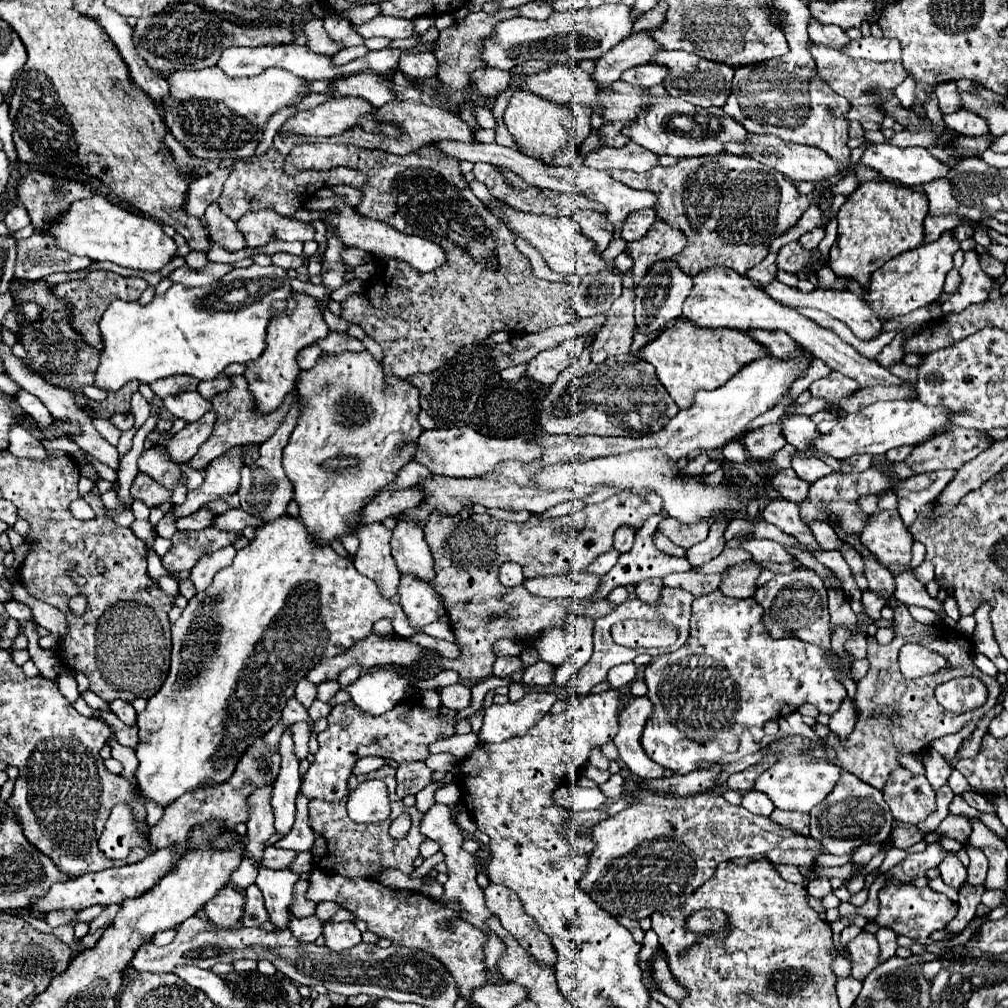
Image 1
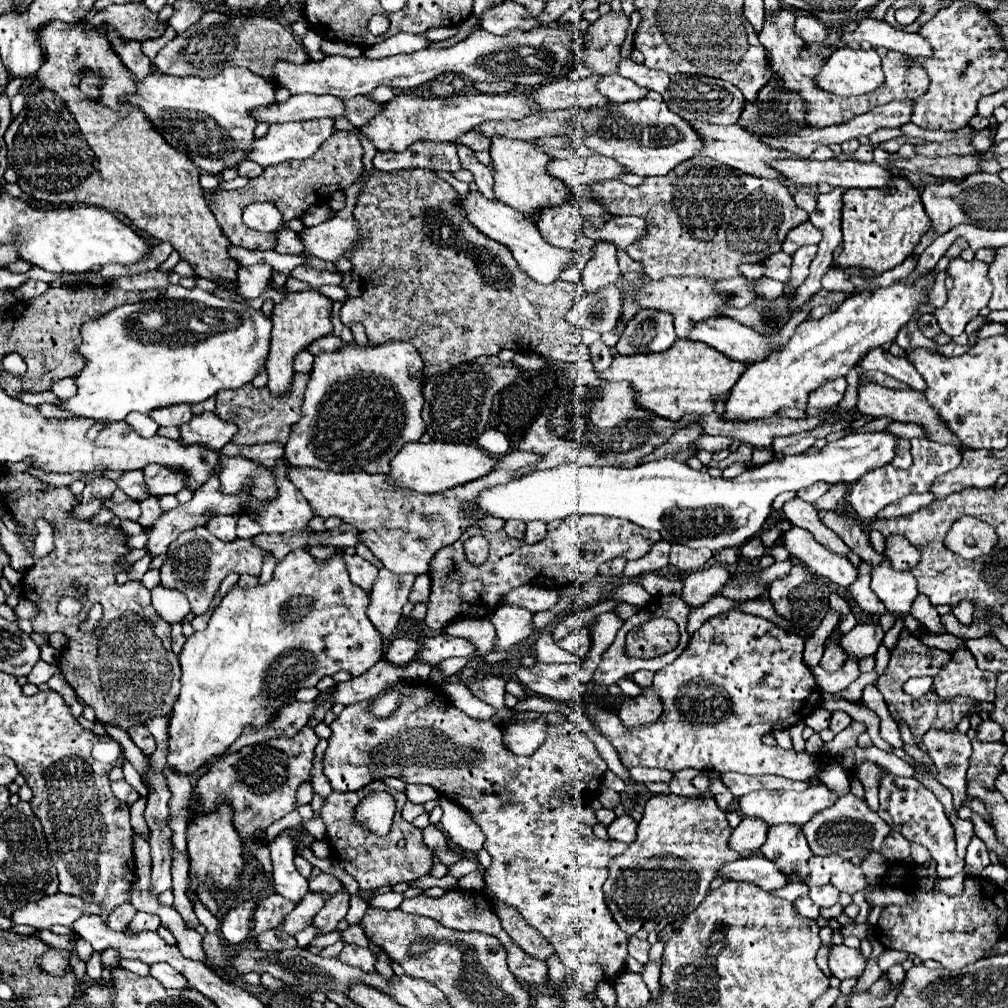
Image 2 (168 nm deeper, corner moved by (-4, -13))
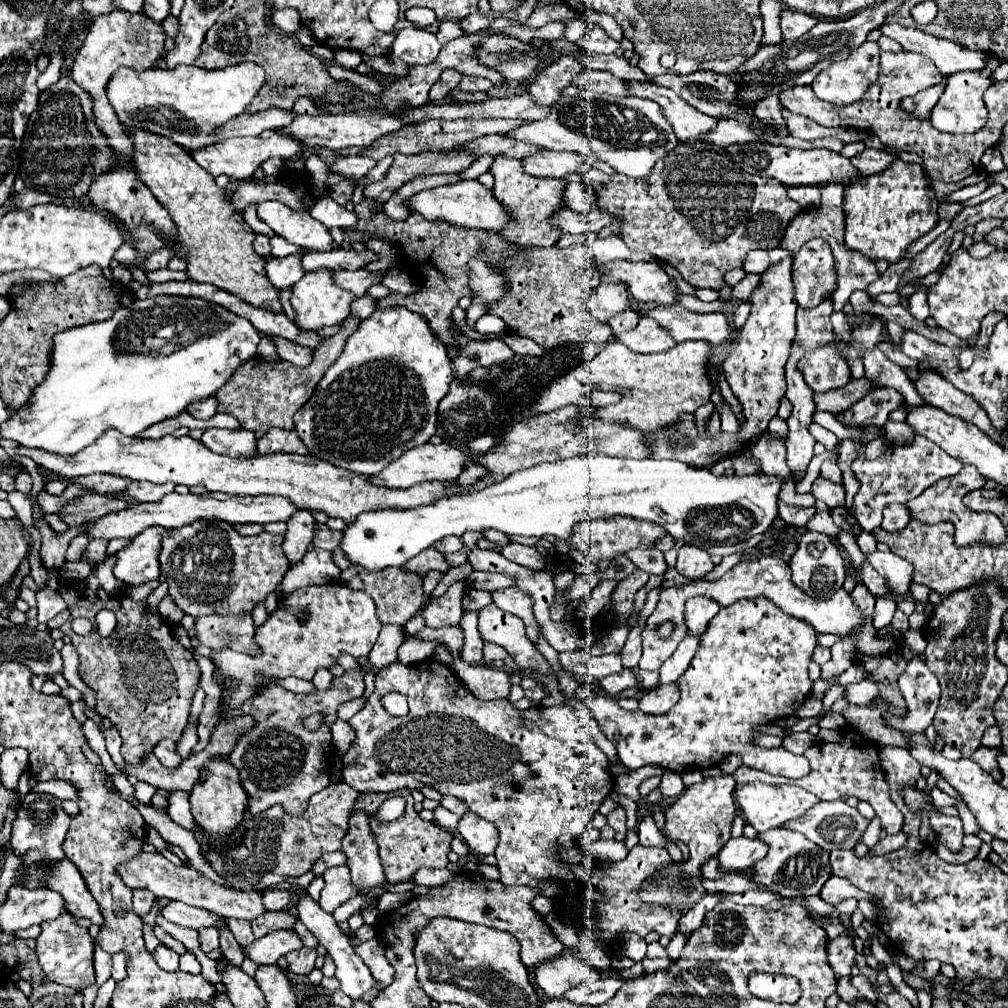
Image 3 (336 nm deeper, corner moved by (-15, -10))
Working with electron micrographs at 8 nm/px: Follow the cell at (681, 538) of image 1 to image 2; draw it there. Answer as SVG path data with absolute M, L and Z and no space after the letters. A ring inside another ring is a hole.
M673 544L669 552L669 564L681 572L695 572L703 568L711 560L711 556L713 556L711 550L693 550L689 546Z

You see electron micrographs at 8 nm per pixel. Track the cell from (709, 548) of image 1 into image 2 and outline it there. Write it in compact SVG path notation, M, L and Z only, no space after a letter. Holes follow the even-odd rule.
M711 564L705 566L697 572L691 572L685 580L683 580L683 600L689 608L701 608L703 604L707 604L727 582L729 572L725 570L725 566L721 564Z

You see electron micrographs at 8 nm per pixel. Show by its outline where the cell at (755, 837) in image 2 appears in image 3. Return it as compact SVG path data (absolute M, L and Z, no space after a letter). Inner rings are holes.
M744 835L730 839L728 845L724 845L724 849L720 851L720 865L726 871L740 871L746 869L750 865L754 865L758 859L762 859L768 853L768 845L764 841L760 841L760 837L756 839L748 839Z

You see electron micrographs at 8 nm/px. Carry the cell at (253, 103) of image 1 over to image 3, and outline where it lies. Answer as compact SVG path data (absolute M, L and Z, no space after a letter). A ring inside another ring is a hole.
M244 61L232 67L224 67L224 69L200 69L194 65L178 65L176 69L148 69L148 71L136 71L136 69L118 69L110 83L108 83L108 99L112 103L112 107L116 109L116 115L120 117L120 123L130 129L130 127L138 127L138 129L146 129L164 137L170 137L174 143L182 145L188 151L196 151L202 149L206 145L212 145L218 141L218 127L228 123L230 119L242 115L250 103L254 101L254 97L258 95L258 91L262 89L266 81L266 73L260 65Z

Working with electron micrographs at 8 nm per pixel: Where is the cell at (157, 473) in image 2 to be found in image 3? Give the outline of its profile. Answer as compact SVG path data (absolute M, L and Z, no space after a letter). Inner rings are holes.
M134 481L126 493L136 497L138 501L142 503L148 503L148 501L160 501L164 495L172 493L174 491L174 485L170 483L162 483L162 485L154 485L154 483L148 483L148 481Z

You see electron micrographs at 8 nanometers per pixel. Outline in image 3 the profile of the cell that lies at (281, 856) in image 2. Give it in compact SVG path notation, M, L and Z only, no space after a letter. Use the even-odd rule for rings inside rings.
M298 889L296 893L296 913L298 913L298 919L312 931L312 935L320 941L320 945L326 947L328 955L334 959L336 963L336 979L340 981L340 989L352 997L352 999L360 999L362 993L366 993L366 989L372 989L376 987L376 979L372 977L370 969L364 965L364 961L360 961L360 957L354 953L354 947L350 945L350 939L340 931L340 927L336 925L334 917L330 913L324 913L324 909L320 909L318 901L312 899L312 895L306 891L306 889Z

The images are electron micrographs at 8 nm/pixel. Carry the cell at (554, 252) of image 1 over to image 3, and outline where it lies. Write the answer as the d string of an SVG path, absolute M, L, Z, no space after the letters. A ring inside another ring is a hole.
M460 181L460 183L454 183L454 185L444 185L444 187L434 187L434 189L428 189L428 191L420 191L408 201L408 207L412 211L422 213L430 221L444 219L444 221L448 221L452 225L458 225L458 227L476 227L476 229L486 229L486 231L496 231L496 233L502 233L512 221L512 215L496 199L494 191L486 189L478 181Z

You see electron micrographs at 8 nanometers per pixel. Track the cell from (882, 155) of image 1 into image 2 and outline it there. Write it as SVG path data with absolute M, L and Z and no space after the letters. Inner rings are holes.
M785 158L785 160L777 160L777 164L773 164L773 168L785 176L795 188L815 188L819 184L829 184L833 188L885 188L891 180L891 172L889 170L883 170L881 166L877 166L875 162L853 162L853 160L825 160L825 162L817 162L817 160L801 160L801 158Z

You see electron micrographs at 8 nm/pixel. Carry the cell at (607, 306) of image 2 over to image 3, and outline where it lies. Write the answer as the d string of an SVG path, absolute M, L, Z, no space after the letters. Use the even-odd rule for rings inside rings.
M628 307L628 309L620 311L618 315L614 315L614 317L612 317L612 319L610 319L606 325L608 325L608 327L612 327L614 335L622 335L622 333L632 331L632 329L636 327L638 319L640 319L640 315Z

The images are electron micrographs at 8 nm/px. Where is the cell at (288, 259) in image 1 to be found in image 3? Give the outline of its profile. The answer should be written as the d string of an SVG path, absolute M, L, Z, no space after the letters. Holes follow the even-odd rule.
M338 269L338 271L332 271L332 279L342 289L352 291L354 295L362 297L362 295L366 295L370 285L380 283L380 273L378 271L346 271L346 269Z

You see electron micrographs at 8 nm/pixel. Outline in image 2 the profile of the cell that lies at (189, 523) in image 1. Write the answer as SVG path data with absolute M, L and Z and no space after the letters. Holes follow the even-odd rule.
M215 516L207 522L207 530L213 532L223 542L237 540L235 528L237 528L237 516Z

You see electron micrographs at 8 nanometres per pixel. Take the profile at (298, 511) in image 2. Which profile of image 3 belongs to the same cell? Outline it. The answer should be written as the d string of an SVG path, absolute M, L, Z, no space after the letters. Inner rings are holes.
M300 509L296 511L290 521L288 521L288 531L284 535L284 553L290 559L290 565L296 565L298 561L302 561L308 543L312 541L312 533L314 533L314 515L308 513L308 509Z

